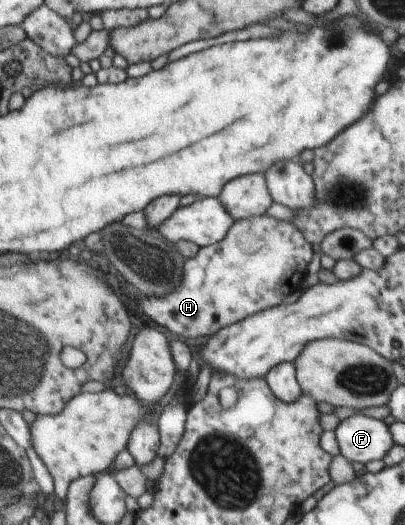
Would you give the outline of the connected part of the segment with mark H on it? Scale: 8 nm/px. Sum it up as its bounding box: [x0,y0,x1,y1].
[140,214,311,340]

